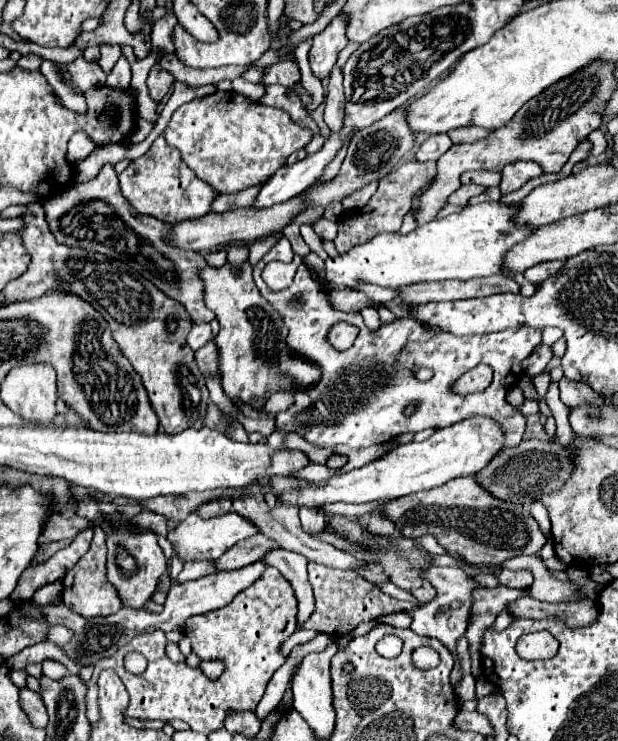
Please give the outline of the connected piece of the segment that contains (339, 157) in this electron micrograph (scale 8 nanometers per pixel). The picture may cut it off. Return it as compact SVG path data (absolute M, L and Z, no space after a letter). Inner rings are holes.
M350 141L340 149L340 151L336 154L336 157L327 165L326 169L324 170L324 173L321 175L320 179L316 181L316 183L325 183L326 181L329 181L330 179L333 179L338 175L340 167L343 163L343 160L347 153L348 145L350 144Z

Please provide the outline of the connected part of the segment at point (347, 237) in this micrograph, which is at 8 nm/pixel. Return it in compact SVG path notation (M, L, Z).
M410 161L410 163L402 163L398 165L392 173L388 173L380 183L376 193L372 195L374 199L374 209L372 211L354 211L348 213L344 217L338 219L338 235L334 239L338 253L342 255L344 251L350 251L352 247L366 243L368 239L374 239L378 233L384 231L398 231L402 225L402 217L410 211L412 207L412 197L430 183L430 179L436 175L436 161Z

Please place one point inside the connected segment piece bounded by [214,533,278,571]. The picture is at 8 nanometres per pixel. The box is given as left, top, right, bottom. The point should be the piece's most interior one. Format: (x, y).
(251, 550)

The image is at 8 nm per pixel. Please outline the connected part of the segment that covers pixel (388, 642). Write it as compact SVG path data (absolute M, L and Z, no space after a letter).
M385 635L376 644L376 651L379 655L385 658L395 658L402 650L403 643L395 635Z

